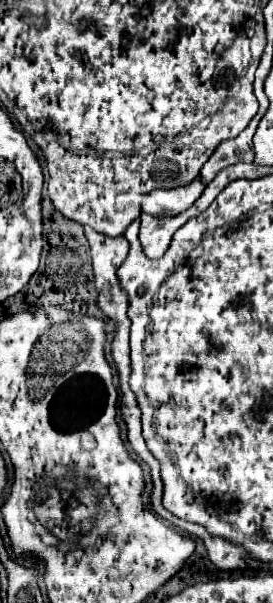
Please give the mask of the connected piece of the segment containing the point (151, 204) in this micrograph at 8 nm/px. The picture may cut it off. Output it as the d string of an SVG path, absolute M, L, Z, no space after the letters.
M201 179L191 181L189 185L185 185L181 189L169 189L169 191L155 189L151 193L143 195L141 213L149 213L153 217L167 217L167 215L183 213L199 199L203 189L205 189L205 185L201 185Z

